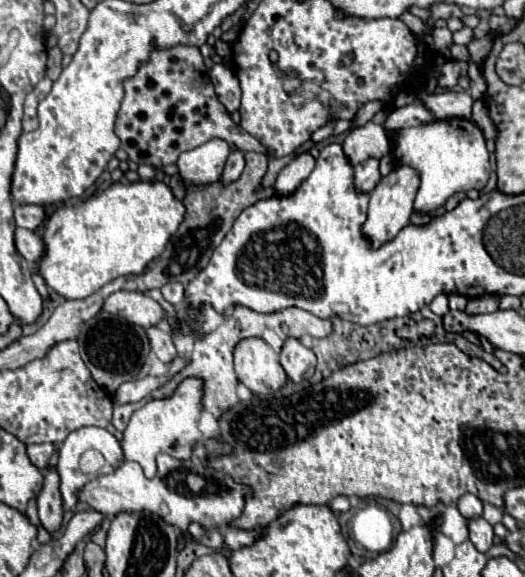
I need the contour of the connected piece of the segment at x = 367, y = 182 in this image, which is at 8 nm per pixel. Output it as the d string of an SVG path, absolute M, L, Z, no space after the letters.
M367 159L359 165L355 165L353 169L355 169L355 189L359 193L371 193L381 179L379 161L377 159Z

